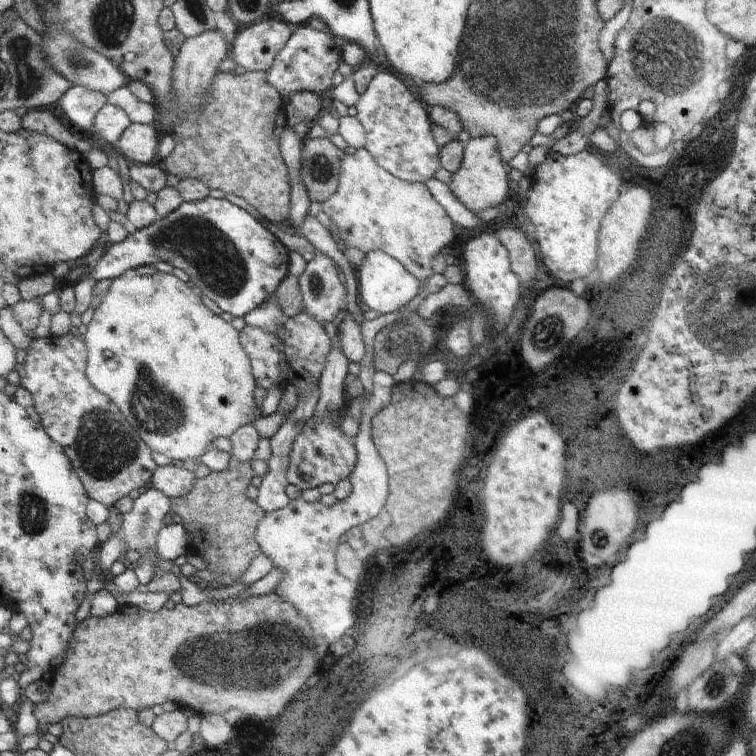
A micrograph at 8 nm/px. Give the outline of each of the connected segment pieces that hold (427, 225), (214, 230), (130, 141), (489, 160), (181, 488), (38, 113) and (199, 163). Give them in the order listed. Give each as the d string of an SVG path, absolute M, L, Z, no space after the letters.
M367 149L343 156L337 193L322 203L322 212L328 214L339 234L333 234L337 246L341 240L348 247L368 253L383 250L403 263L415 278L427 282L433 275L433 258L455 240L455 223L425 183L397 178L385 170Z
M207 197L197 202L184 202L175 210L135 233L129 233L125 240L111 244L90 271L95 280L115 280L127 272L135 271L139 266L153 265L155 262L167 262L181 268L202 292L225 312L233 317L253 312L267 302L278 286L289 274L289 250L259 219L244 209L231 204L227 199Z
M131 123L131 126L125 130L123 136L116 142L119 147L118 153L122 153L125 160L135 162L135 164L151 164L157 155L157 146L163 137L163 132L154 125L145 125L141 123Z
M480 136L470 138L462 145L462 159L459 170L453 174L453 182L449 184L452 194L457 200L469 210L469 212L480 212L489 208L497 207L501 200L507 196L507 174L503 170L503 164L497 154L497 141L492 136Z
M174 465L159 466L158 470L155 470L152 481L154 488L170 499L189 496L195 488L195 482L197 482L197 476L193 471Z
M31 109L23 115L22 124L29 131L47 134L57 142L65 144L67 148L75 150L75 136L51 112Z
M238 71L219 72L213 80L211 100L191 120L181 120L173 130L172 139L176 146L165 158L167 173L179 179L199 179L210 189L218 188L226 194L241 196L255 208L261 216L279 226L286 226L289 220L290 200L292 193L289 168L282 155L280 138L287 127L287 106L283 103L282 93L267 82L267 72Z

